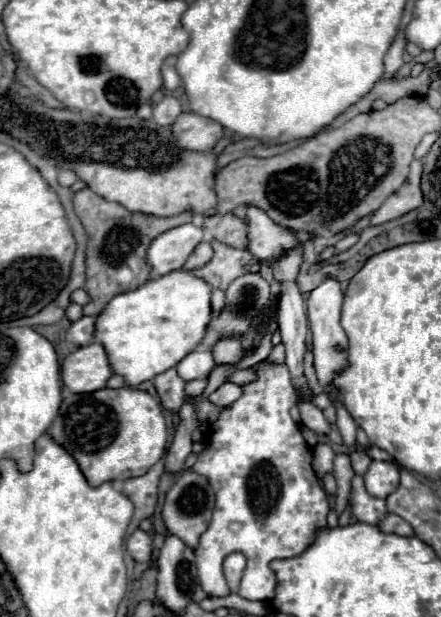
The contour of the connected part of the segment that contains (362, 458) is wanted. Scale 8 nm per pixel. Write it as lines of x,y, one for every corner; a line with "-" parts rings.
352,452
352,454
350,454
350,462
352,462
352,468
354,468
354,472
362,476
362,474
366,472
366,468
370,466
372,458
370,458
366,452

